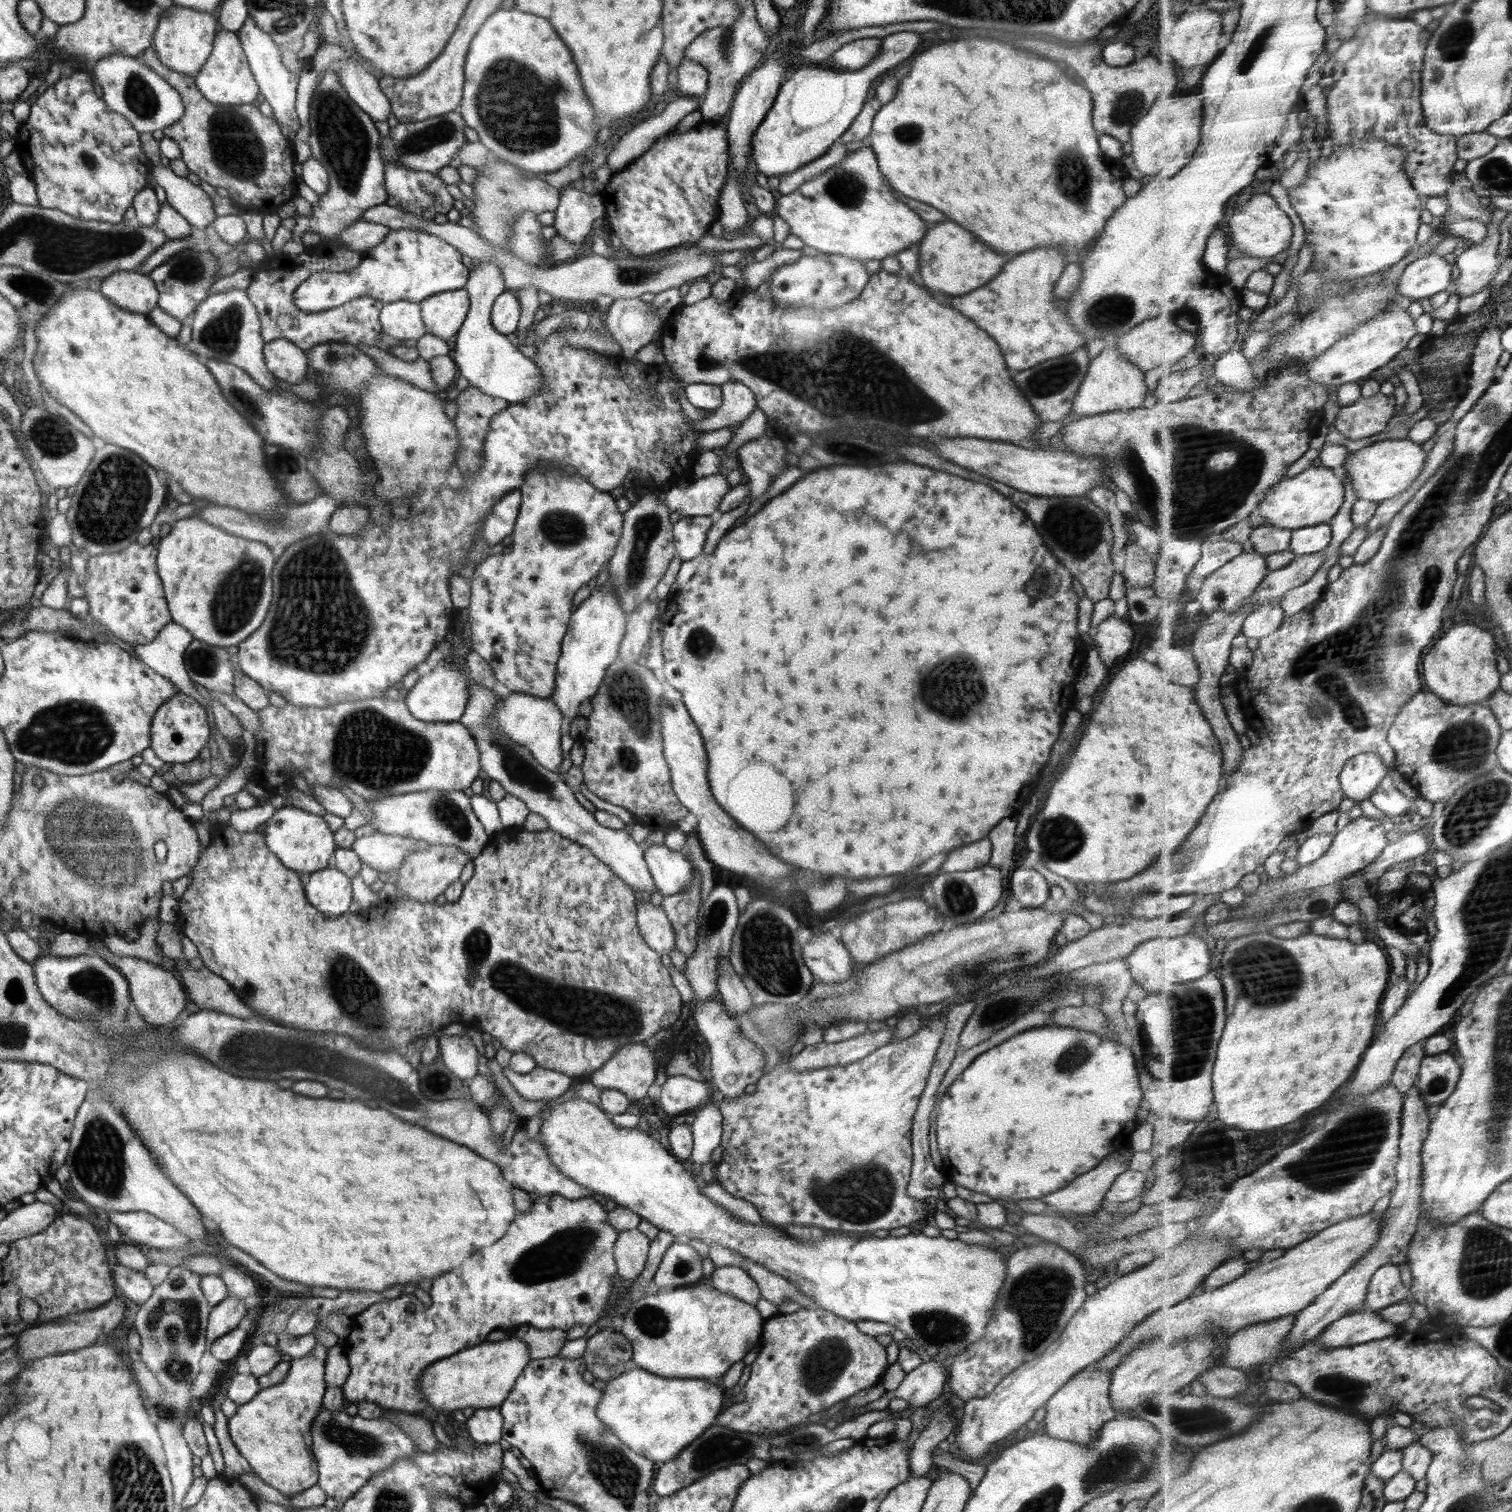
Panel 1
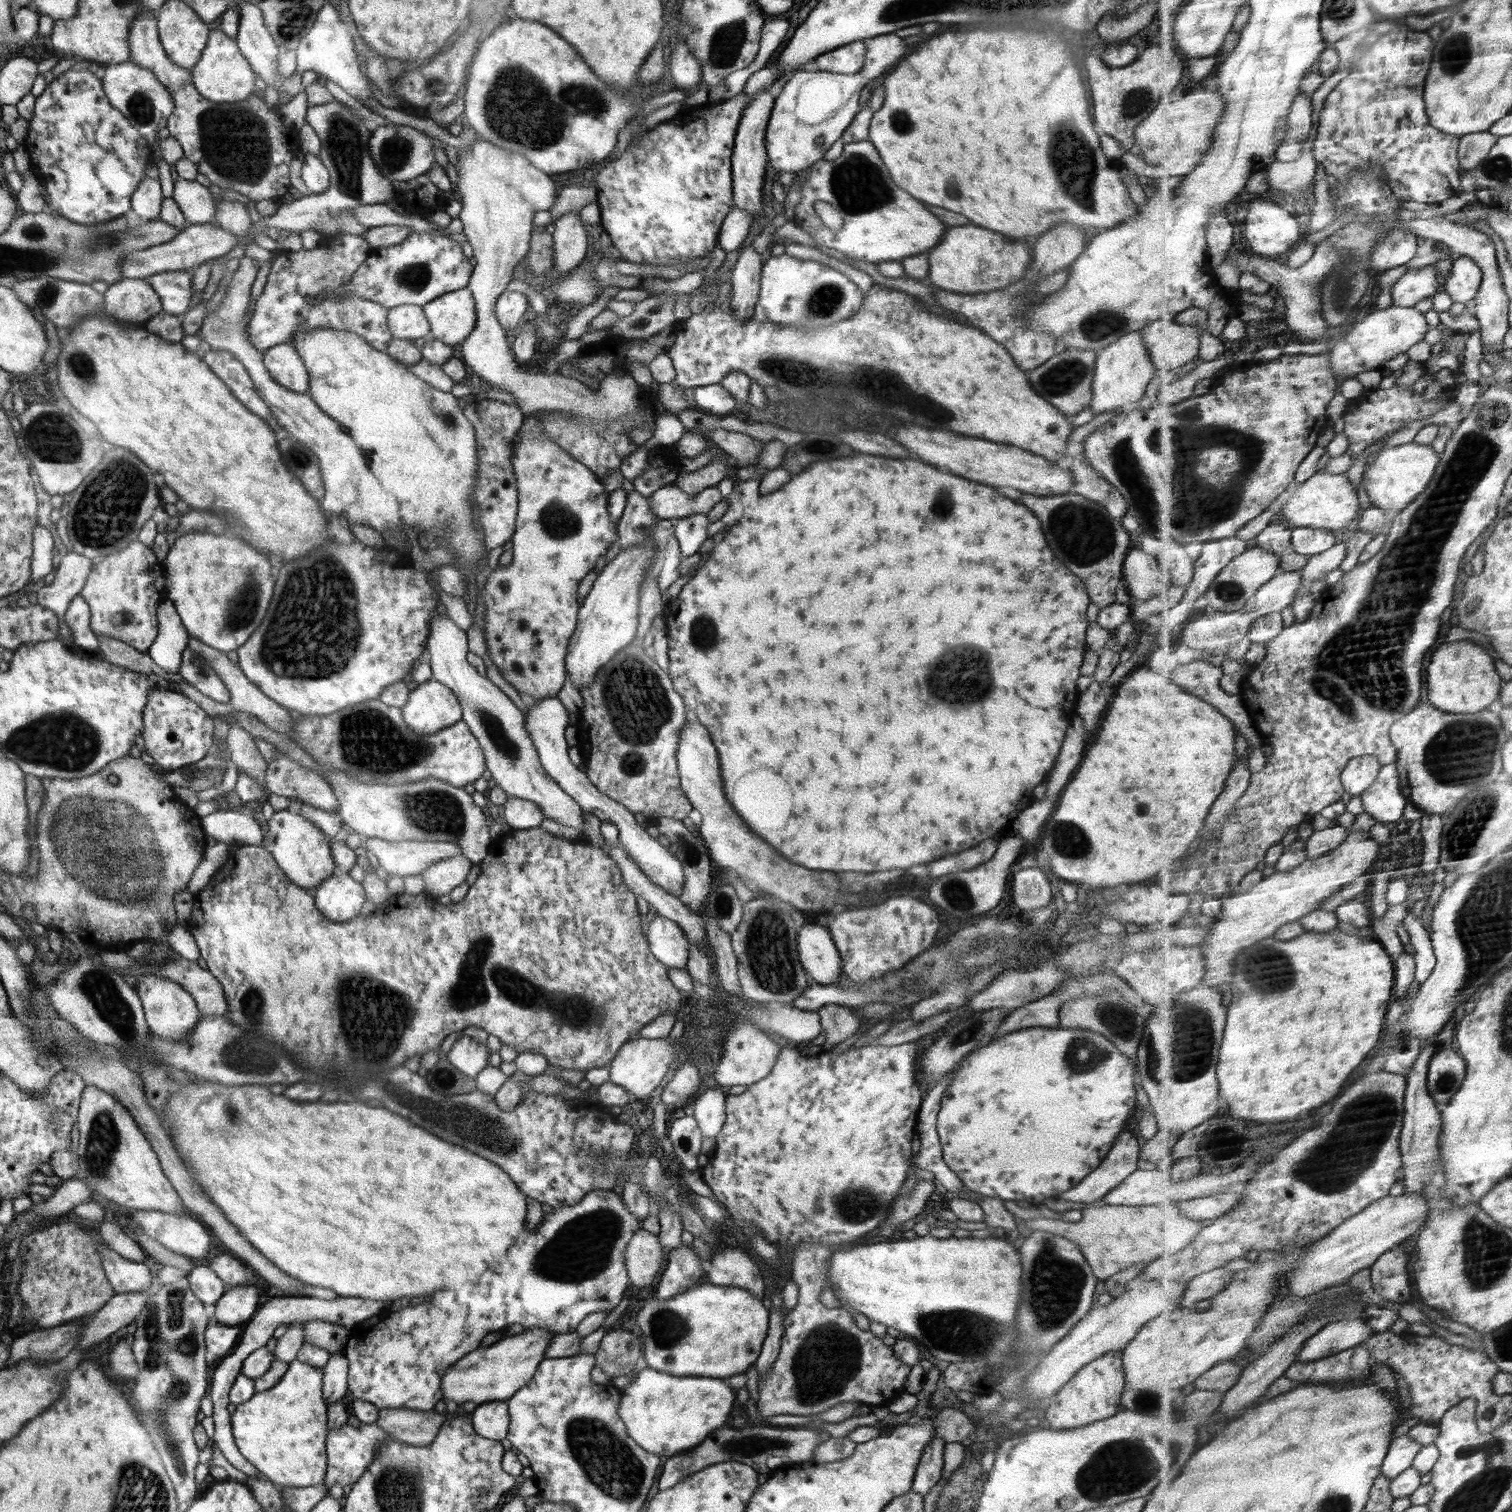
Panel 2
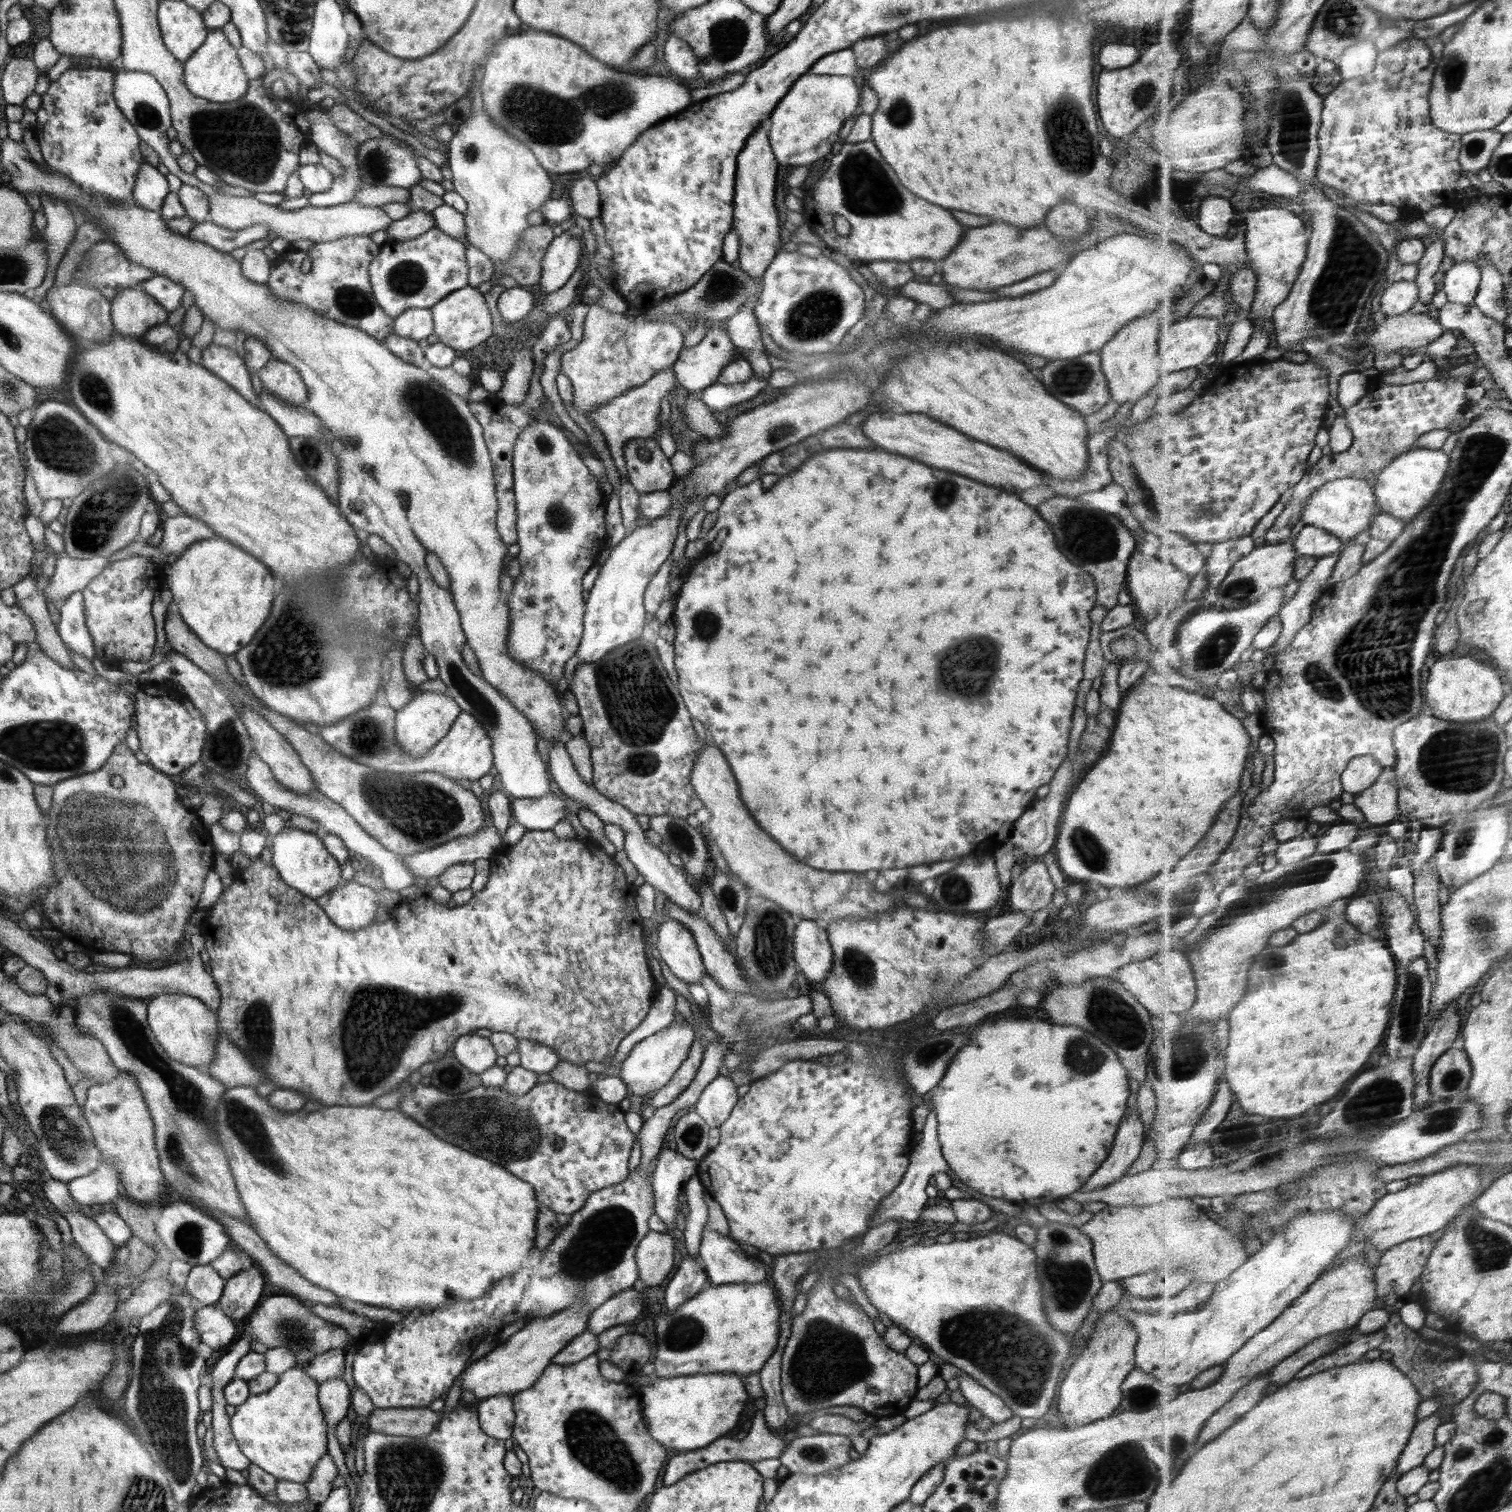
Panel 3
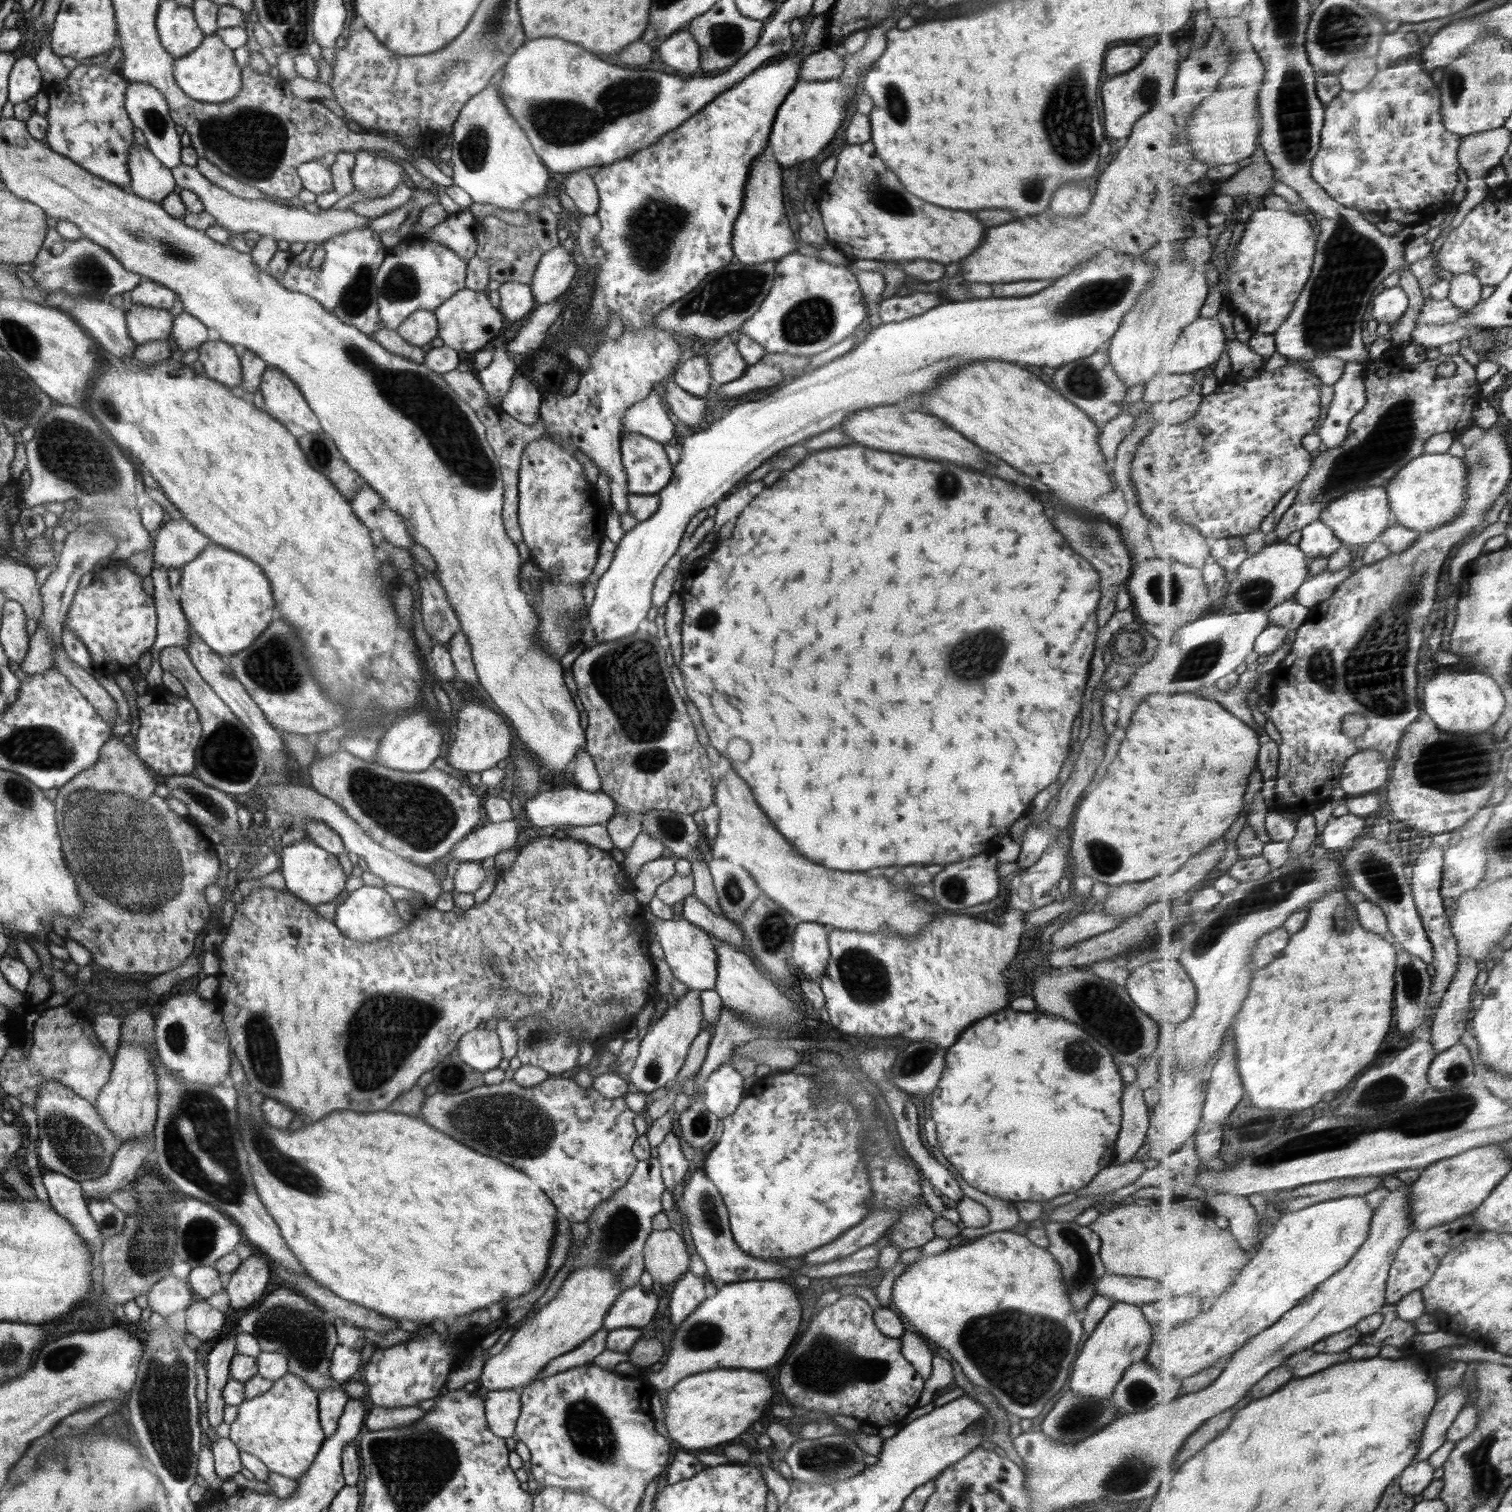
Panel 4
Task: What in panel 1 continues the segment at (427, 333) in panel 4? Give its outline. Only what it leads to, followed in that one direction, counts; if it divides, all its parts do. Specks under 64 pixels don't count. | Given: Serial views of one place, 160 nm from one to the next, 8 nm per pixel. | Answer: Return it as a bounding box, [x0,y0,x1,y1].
[379,300,427,342]

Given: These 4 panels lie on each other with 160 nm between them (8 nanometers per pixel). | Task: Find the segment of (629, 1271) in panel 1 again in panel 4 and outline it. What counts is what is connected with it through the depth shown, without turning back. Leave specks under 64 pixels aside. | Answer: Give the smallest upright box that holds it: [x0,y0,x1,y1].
[643,1229,691,1287]

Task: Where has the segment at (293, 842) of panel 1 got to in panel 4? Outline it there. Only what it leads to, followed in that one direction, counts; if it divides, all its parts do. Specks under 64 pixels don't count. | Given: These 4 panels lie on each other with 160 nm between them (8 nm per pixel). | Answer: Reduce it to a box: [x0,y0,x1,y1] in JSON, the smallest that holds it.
[279,840,348,906]

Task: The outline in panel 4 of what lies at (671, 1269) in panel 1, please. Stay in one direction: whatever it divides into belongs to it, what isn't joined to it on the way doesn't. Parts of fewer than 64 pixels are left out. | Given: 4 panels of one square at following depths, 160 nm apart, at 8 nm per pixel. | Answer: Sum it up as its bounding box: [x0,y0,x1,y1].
[670,1271,706,1328]

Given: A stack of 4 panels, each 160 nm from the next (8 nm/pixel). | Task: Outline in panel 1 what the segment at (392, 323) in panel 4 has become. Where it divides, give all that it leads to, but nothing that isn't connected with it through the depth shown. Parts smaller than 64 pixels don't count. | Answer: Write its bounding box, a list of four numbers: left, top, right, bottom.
[294,228,469,312]

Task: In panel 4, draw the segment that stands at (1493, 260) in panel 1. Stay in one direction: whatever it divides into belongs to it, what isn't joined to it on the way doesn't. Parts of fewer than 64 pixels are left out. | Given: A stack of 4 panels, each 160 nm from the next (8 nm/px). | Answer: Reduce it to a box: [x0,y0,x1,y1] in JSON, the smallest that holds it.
[1450,274,1484,311]

